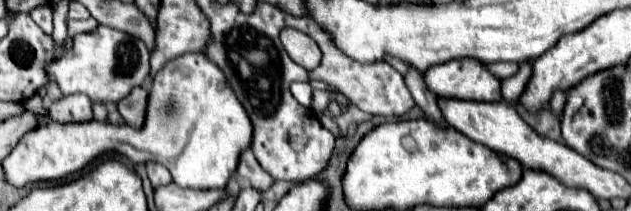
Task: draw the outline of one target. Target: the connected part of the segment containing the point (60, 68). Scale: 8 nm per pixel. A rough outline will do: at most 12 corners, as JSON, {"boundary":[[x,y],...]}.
{"boundary":[[98,25],[46,65],[62,95],[116,105],[150,73],[146,45]]}

